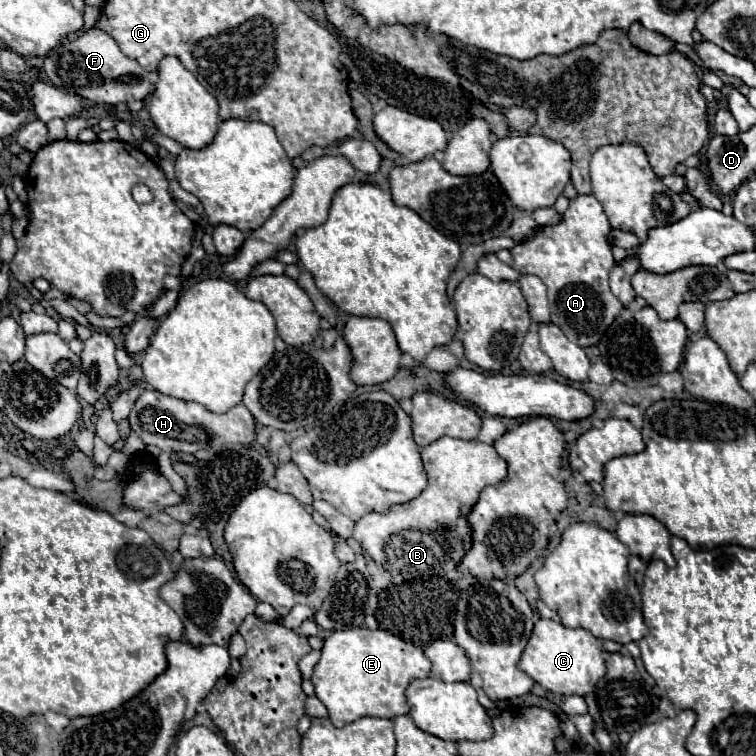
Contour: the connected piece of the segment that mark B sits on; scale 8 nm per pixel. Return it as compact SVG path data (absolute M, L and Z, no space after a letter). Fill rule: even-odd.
M445 436L425 446L421 456L429 476L427 488L407 504L365 514L353 530L353 538L369 552L375 564L383 572L393 574L393 584L453 572L471 546L473 528L467 516L477 504L479 492L487 484L497 484L507 476L507 462L495 452L495 446L479 440Z

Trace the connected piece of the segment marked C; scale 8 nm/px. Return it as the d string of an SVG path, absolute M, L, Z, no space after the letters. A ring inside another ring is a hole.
M539 618L519 660L519 668L553 694L585 696L605 674L601 640L583 628L567 628L561 622Z

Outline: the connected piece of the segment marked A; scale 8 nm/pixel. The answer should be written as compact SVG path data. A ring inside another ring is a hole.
M575 196L565 212L565 218L555 224L555 226L543 226L541 230L537 230L537 234L521 244L517 244L511 254L513 254L513 268L519 274L535 274L539 276L547 290L549 290L549 306L551 306L551 322L557 324L569 340L577 342L581 348L587 346L595 346L599 344L601 336L605 334L605 330L609 328L609 324L617 318L617 314L621 314L623 304L611 294L609 290L609 272L615 266L613 254L611 254L611 244L609 244L609 220L601 208L601 204L597 202L595 196Z

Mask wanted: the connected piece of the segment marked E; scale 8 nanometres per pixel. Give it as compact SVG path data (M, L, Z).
M353 627L333 630L327 634L321 660L313 672L313 684L317 698L327 706L329 718L337 728L351 724L363 716L397 718L409 712L405 690L411 680L427 678L431 662L421 648L407 644L405 640L385 632L369 628Z

